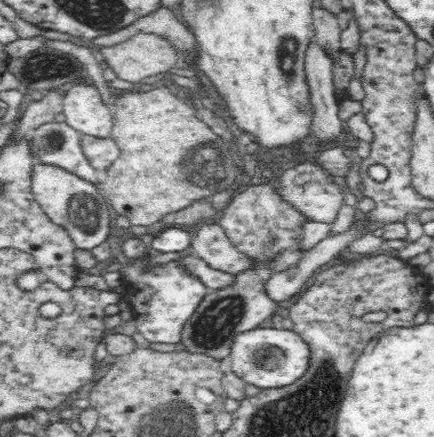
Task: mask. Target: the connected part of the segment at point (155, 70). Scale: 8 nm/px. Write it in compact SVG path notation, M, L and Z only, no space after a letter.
M136 34L101 51L119 79L138 83L146 77L167 75L177 60L175 47L156 34Z

